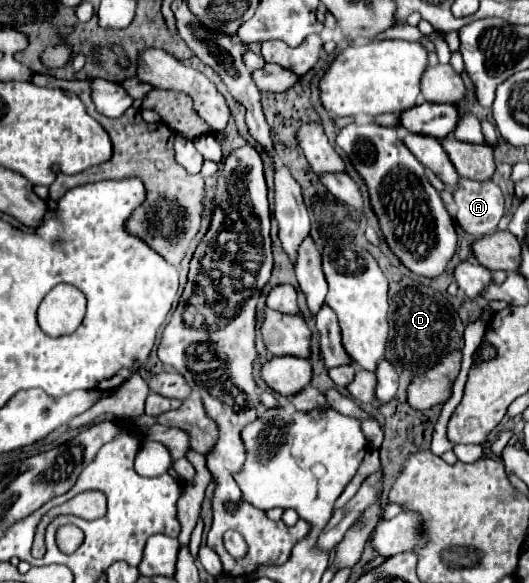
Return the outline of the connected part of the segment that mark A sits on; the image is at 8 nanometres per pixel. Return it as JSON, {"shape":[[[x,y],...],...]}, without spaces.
{"shape":[[[460,178],[456,188],[452,188],[452,196],[458,206],[454,220],[466,234],[480,238],[498,228],[504,214],[504,196],[498,184]]]}

